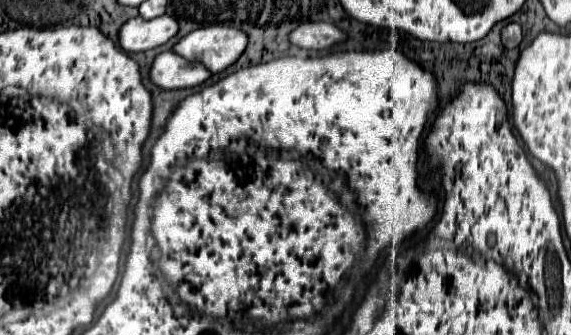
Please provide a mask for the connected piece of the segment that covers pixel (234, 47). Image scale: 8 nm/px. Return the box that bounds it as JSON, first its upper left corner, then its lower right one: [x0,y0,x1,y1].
[173,26,247,72]

